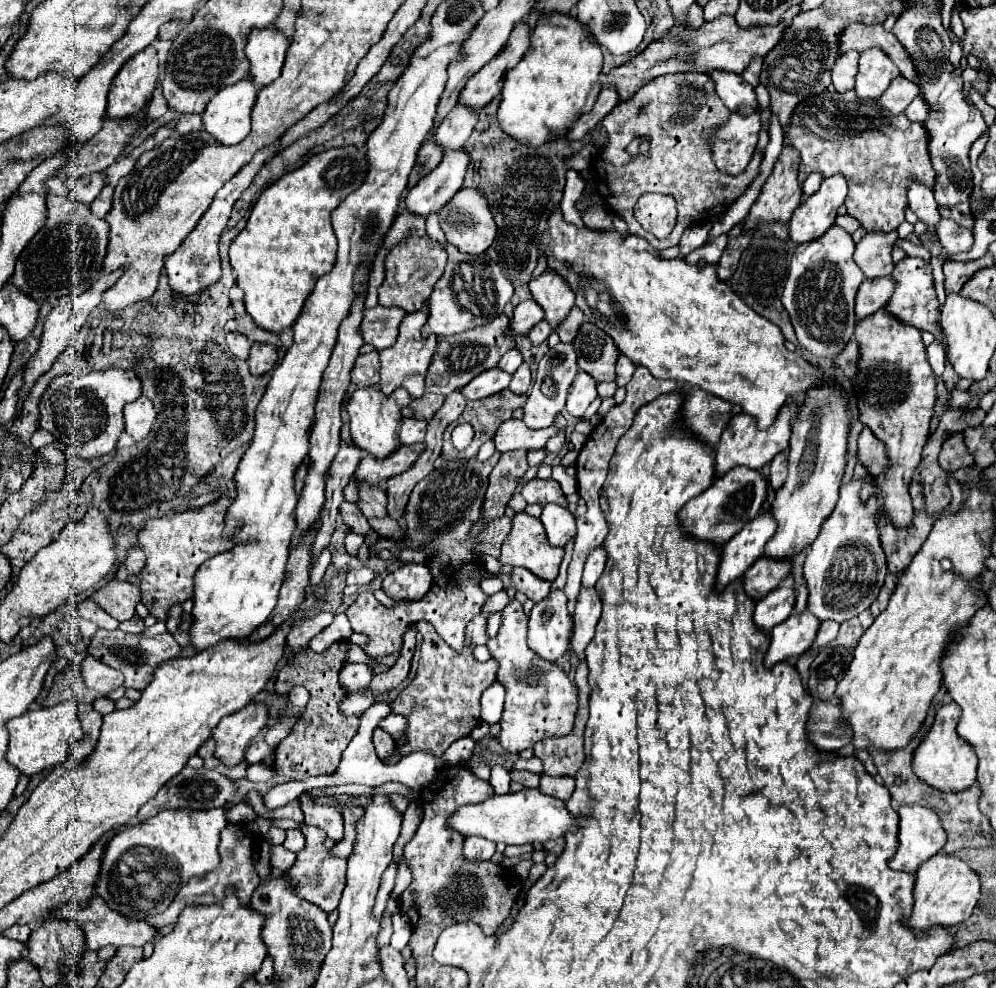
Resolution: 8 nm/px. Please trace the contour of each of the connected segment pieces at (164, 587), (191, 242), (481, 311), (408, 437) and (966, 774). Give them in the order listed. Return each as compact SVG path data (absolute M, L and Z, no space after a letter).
M221 497L215 505L205 505L199 509L189 509L177 513L173 519L149 519L139 533L139 545L145 551L147 565L137 577L129 577L141 589L141 601L149 613L157 619L161 629L167 631L165 621L169 607L183 603L193 597L193 577L197 569L213 555L231 549L233 543L223 537L227 507L231 505L229 497Z
M265 147L261 149L261 153L257 153L257 157L253 157L253 161L249 161L249 165L245 165L235 177L231 177L215 195L213 203L209 205L209 209L203 213L201 221L197 223L197 227L189 233L189 237L185 237L185 241L179 245L179 249L171 255L165 257L165 271L169 277L169 285L175 297L189 297L195 295L207 287L211 287L213 283L217 283L221 279L221 263L219 263L219 237L221 233L227 229L227 221L231 217L233 205L235 201L241 197L241 193L251 185L253 177L257 175L257 171L261 169L261 165L269 159L269 153L273 153L273 147Z
M437 215L427 217L427 235L429 235L431 239L437 239L437 241L447 249L449 261L447 261L445 273L443 273L441 279L435 283L433 293L431 293L431 297L429 297L429 319L427 319L427 323L423 325L423 333L425 333L427 337L429 337L431 333L435 333L435 335L457 335L457 333L463 333L463 331L473 329L475 325L483 325L485 321L493 321L493 317L501 315L501 313L503 313L503 307L505 307L507 301L513 297L513 285L511 285L511 281L501 273L499 265L497 265L495 261L491 261L487 255L459 253L453 245L449 245L449 243L445 241L445 233L439 229L439 219L437 219Z
M403 417L401 419L401 427L399 427L399 441L403 445L411 445L411 443L423 441L423 437L425 437L425 425L427 425L427 421Z
M953 701L943 705L941 711L935 715L935 723L925 735L925 739L919 743L913 755L913 771L917 777L921 777L925 783L945 789L945 791L961 791L975 783L977 775L977 753L973 751L973 745L969 745L965 739L961 739L955 731L961 717L961 707L957 707Z

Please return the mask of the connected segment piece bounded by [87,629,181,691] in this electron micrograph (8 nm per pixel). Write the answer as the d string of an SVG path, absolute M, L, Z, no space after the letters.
M99 629L89 647L87 647L87 653L93 655L95 659L103 661L105 665L121 671L125 675L125 689L133 687L133 689L139 689L143 691L147 687L147 683L151 681L151 675L153 675L153 669L157 663L161 663L163 659L171 659L171 657L179 657L181 655L181 647L179 643L175 641L175 637L167 631L163 635L157 635L157 637L151 637L151 639L145 639L141 635L129 635L129 633L123 633L121 629L115 629L115 631L107 631L107 629Z

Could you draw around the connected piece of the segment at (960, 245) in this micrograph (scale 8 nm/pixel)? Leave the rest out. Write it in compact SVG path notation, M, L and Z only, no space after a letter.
M943 219L941 225L937 225L937 237L949 255L965 253L975 243L971 229L965 229L965 227L961 227L949 219Z

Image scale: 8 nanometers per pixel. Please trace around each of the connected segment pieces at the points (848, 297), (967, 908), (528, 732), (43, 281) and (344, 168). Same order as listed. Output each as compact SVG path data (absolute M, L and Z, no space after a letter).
M839 225L829 227L821 237L801 243L795 249L789 279L783 291L783 307L787 309L791 323L795 327L801 347L813 355L835 357L839 355L855 329L855 295L865 275L853 261L855 243L851 235Z
M937 853L937 857L925 861L925 865L921 865L921 869L917 869L915 873L915 905L903 925L917 931L925 931L935 925L953 927L971 915L973 907L977 905L977 899L979 879L973 869L969 869L969 865L955 855Z
M511 601L501 611L501 627L495 639L487 643L493 659L499 661L497 681L505 685L505 711L501 717L501 735L499 741L503 749L511 753L521 753L527 747L533 747L537 741L551 735L565 735L573 729L577 713L577 689L569 677L549 661L541 661L535 653L529 653L525 643L527 637L527 619L523 605Z
M103 171L81 177L75 183L73 179L69 179L69 189L71 189L69 195L73 195L75 201L67 195L47 197L47 223L21 251L21 257L15 263L15 273L11 277L13 285L21 287L35 301L43 303L67 295L75 285L95 281L97 275L103 271L103 259L107 255L107 245L109 245L109 225L105 219L93 215L89 205L101 193L105 181L107 175Z
M339 147L313 155L303 167L283 175L259 195L245 229L229 247L229 259L237 273L237 287L245 293L245 309L261 329L281 335L281 331L291 327L297 321L307 295L313 291L315 281L333 269L337 239L331 229L331 211L361 185L363 177L365 153L355 147Z

